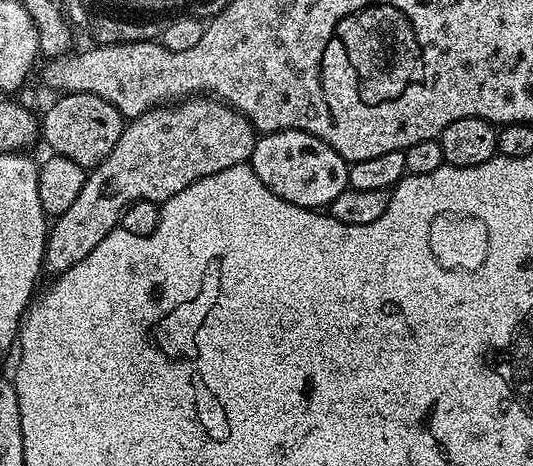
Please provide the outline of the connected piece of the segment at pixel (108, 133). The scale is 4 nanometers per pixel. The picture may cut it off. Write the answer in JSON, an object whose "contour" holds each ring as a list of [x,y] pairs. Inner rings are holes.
{"contour":[[[61,94],[58,99],[39,118],[39,134],[43,142],[45,138],[50,151],[86,168],[107,160],[115,144],[119,144],[119,136],[127,125],[126,119],[111,103],[94,94]]]}

